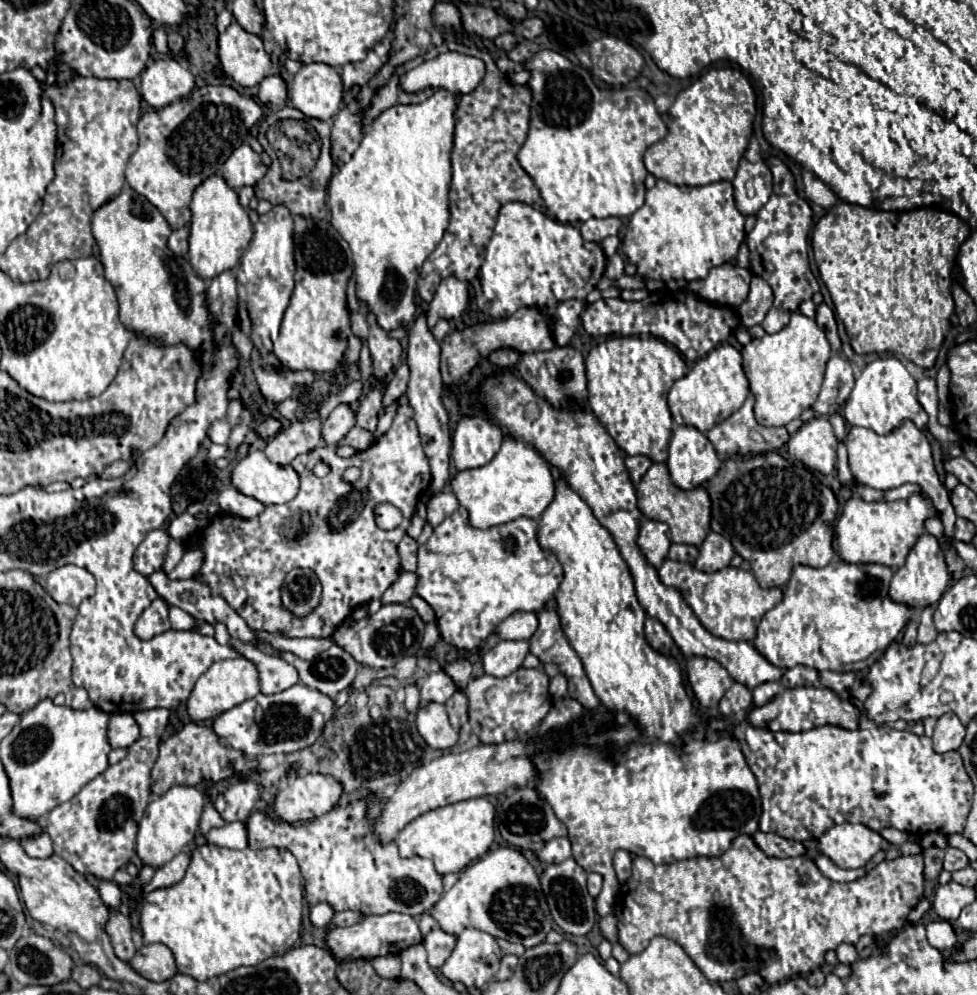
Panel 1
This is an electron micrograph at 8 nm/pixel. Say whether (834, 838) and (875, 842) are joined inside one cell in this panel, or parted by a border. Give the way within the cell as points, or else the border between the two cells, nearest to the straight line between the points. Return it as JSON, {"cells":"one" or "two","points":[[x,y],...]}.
{"cells":"one","points":[[836,831],[846,839],[871,849]]}

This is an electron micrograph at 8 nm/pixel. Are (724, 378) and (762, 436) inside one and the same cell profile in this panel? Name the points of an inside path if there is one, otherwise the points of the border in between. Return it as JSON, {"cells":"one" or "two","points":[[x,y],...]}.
{"cells":"two","points":[[705,433],[709,431],[709,428],[727,419],[734,411],[738,411],[750,393]]}

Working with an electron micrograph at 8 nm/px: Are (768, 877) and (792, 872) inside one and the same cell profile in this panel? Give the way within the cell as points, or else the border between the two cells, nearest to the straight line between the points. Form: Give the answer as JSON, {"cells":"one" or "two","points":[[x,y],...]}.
{"cells":"one","points":[[777,883]]}

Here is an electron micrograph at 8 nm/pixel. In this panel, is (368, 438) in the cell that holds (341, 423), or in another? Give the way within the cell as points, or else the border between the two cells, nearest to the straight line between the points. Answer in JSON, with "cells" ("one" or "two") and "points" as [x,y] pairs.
{"cells":"two","points":[[335,446],[357,424]]}

